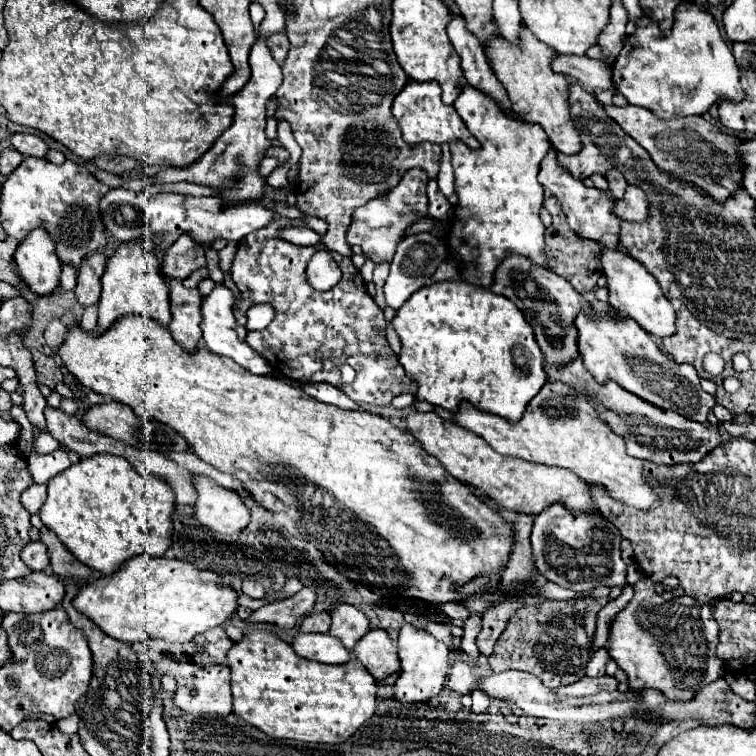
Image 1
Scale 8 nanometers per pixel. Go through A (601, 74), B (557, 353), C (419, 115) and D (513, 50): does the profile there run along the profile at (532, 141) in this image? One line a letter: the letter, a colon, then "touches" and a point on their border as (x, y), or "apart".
A: apart
B: touches (515, 254)
C: touches (468, 131)
D: touches (540, 127)

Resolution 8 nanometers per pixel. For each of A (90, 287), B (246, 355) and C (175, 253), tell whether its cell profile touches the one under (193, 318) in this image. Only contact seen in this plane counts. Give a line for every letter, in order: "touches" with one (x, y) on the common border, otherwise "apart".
A: apart
B: touches (200, 324)
C: touches (176, 278)

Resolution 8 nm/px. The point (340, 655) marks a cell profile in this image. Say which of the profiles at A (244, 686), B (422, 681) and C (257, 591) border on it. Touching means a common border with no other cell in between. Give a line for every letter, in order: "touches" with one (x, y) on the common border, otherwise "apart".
A: touches (314, 660)
B: apart
C: apart

